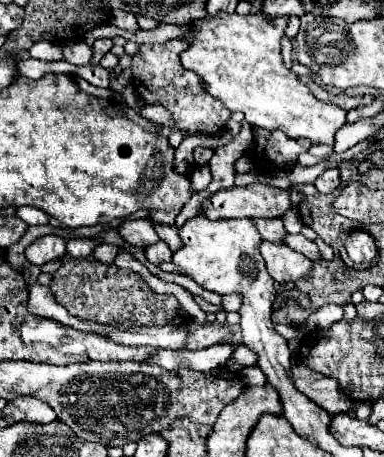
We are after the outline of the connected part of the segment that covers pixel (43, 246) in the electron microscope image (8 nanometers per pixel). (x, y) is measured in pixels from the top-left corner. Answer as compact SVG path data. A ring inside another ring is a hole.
M59 235L39 237L25 249L25 257L33 265L45 265L49 261L61 259L63 255L65 255L65 239Z

